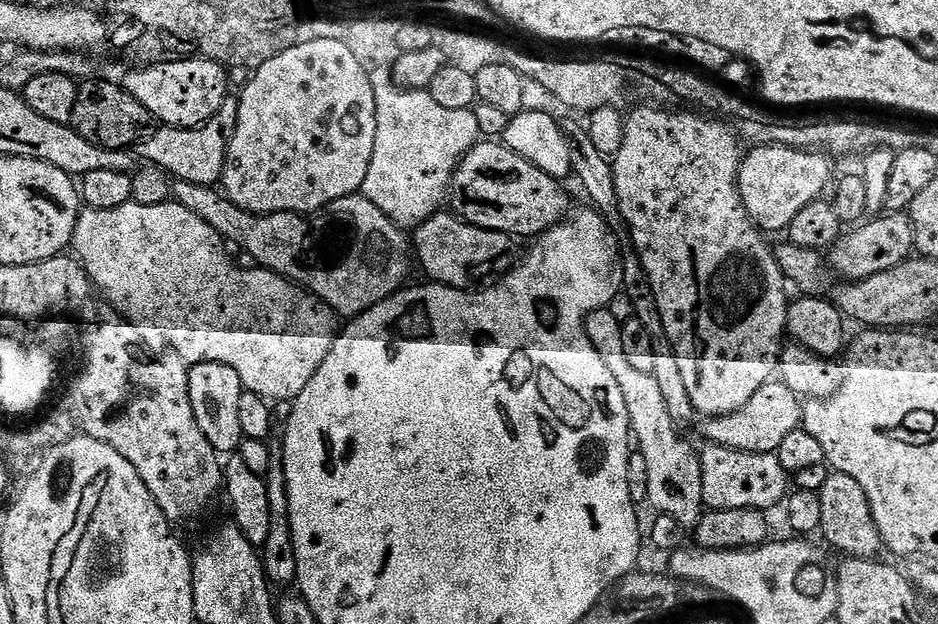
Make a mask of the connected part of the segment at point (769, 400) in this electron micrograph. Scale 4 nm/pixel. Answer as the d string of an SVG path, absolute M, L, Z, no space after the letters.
M769 382L746 402L738 410L734 410L725 416L713 416L705 419L705 441L713 444L721 444L727 448L733 448L739 452L777 452L786 442L790 433L797 431L802 424L802 400L801 397L779 382Z

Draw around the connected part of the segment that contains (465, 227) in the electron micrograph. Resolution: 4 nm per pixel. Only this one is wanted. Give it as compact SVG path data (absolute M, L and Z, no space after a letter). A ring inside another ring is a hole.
M437 212L414 231L414 248L423 270L433 283L461 287L470 270L480 268L502 257L508 250L510 237L500 231L484 231L467 224L453 213Z

